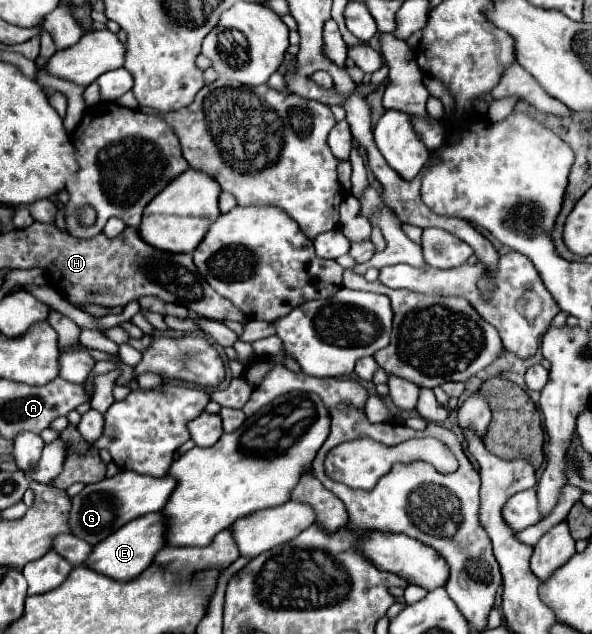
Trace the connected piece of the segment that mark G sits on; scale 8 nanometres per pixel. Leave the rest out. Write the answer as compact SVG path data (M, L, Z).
M120 471L110 479L102 479L98 483L86 485L76 497L72 497L70 519L68 519L72 535L84 539L86 543L96 545L100 539L108 537L112 531L120 529L128 521L160 511L166 505L174 487L176 481L172 477L154 479L154 477L138 475L134 471Z

